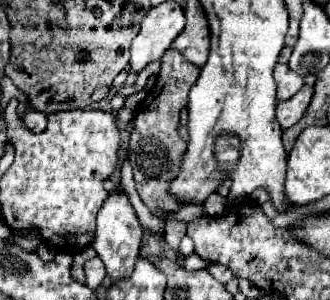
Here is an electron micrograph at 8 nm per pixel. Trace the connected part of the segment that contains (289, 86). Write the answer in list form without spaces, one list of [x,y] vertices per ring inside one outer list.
[[[277,64],[273,76],[275,76],[275,82],[277,82],[277,100],[291,98],[303,86],[303,78],[299,74],[291,72],[291,68],[287,64]]]

